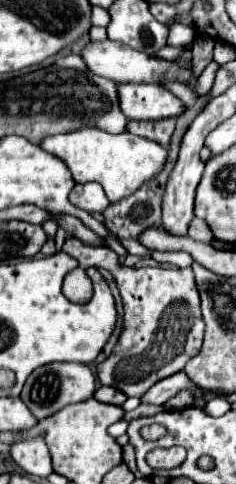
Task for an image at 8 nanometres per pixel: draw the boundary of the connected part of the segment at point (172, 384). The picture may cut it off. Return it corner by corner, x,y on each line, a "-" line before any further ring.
184,371
174,373
172,377
166,377
164,381
158,381
156,385
152,385
152,389
148,389
148,393
142,395
142,403
152,403
152,405
164,405
168,399
172,399
176,393
188,389
194,399
204,399
204,401
212,401
218,399
218,393
206,393
202,391
198,385
194,385
188,375

